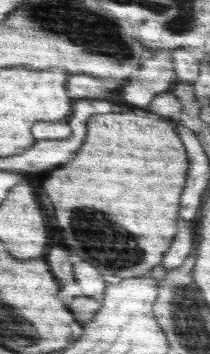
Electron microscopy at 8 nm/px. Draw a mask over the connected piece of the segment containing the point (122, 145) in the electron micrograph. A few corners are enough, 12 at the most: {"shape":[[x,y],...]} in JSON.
{"shape":[[99,114],[49,174],[63,240],[105,282],[177,234],[187,154],[167,120]]}

